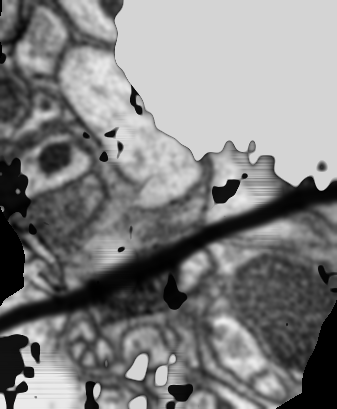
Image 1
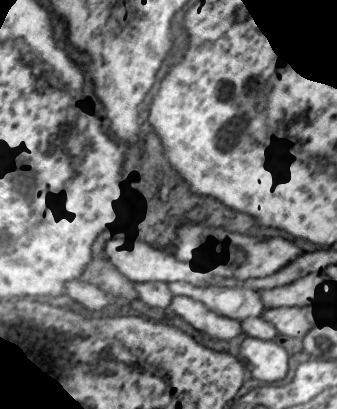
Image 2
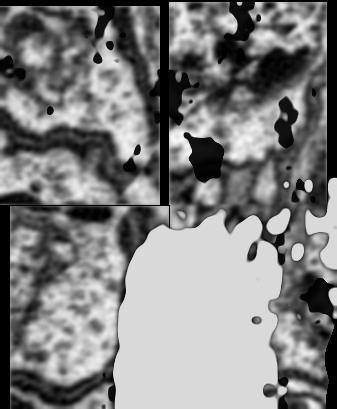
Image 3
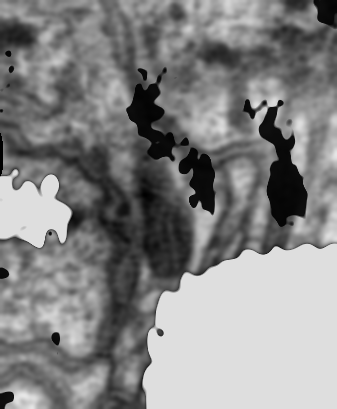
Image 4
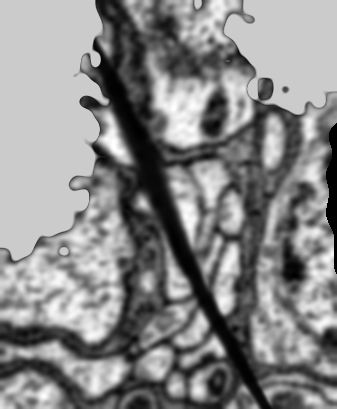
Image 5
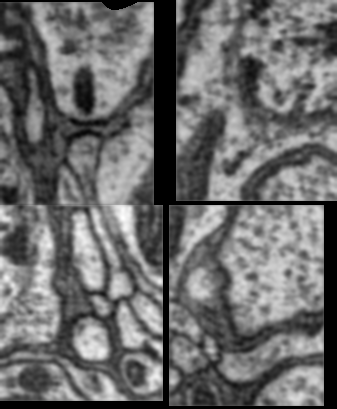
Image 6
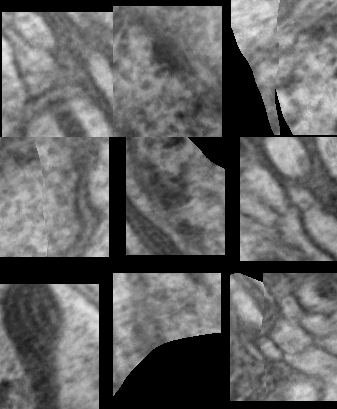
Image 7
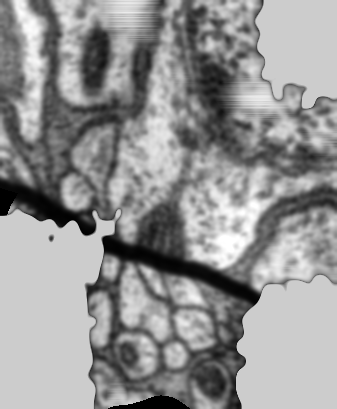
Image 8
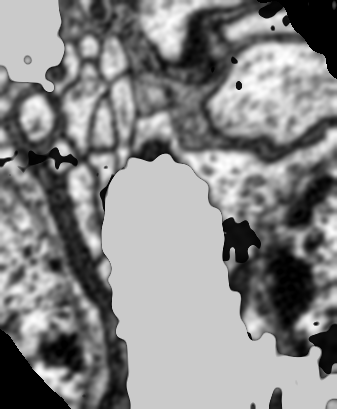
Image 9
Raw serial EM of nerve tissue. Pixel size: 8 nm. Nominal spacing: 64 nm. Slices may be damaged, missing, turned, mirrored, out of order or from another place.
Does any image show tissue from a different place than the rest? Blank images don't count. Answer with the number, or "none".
1

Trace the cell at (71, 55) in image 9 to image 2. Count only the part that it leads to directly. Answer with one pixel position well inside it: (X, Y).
(332, 340)

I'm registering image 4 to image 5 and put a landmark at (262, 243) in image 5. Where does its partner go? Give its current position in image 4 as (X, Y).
(291, 231)

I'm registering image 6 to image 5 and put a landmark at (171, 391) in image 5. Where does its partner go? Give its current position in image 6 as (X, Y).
(175, 392)

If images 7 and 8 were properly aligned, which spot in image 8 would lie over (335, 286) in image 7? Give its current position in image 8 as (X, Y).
(119, 362)

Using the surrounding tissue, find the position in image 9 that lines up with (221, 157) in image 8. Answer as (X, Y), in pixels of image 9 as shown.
(268, 239)

